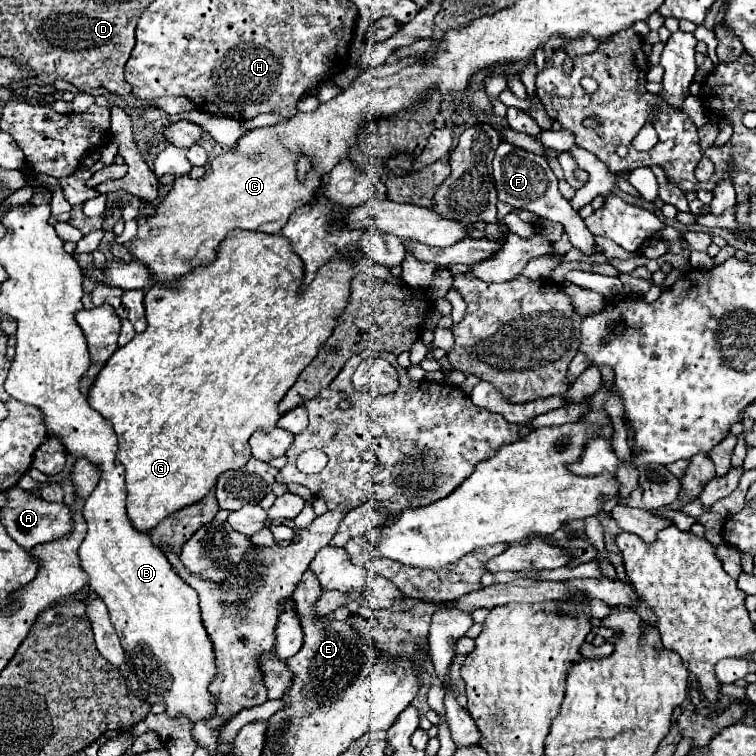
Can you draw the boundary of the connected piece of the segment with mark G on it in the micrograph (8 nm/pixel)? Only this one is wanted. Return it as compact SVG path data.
M232 230L228 234L228 238L224 238L220 250L218 250L218 258L206 266L206 268L198 268L192 274L184 276L180 280L180 288L162 288L162 286L154 286L146 292L144 298L144 306L146 306L146 318L148 318L148 328L142 334L136 334L126 346L118 348L116 354L106 362L106 366L102 368L102 372L98 374L92 390L90 390L90 406L96 412L102 412L102 416L106 420L112 422L116 434L118 434L118 454L116 454L116 462L124 464L126 468L126 488L128 488L128 516L132 520L132 524L136 528L140 528L142 532L152 530L154 526L158 526L164 518L168 518L170 514L174 514L176 510L190 506L198 500L202 500L210 488L216 484L218 476L226 470L238 470L240 466L244 466L244 462L248 462L252 458L250 454L250 446L248 440L256 430L268 432L276 426L278 422L278 404L284 398L284 394L288 392L288 388L296 382L296 378L300 376L300 372L316 358L316 354L320 352L320 348L324 346L326 338L330 338L334 326L336 326L336 318L340 316L340 312L348 306L348 296L350 296L350 282L356 274L360 272L368 272L372 276L378 278L390 278L390 270L386 266L380 266L376 262L372 262L372 258L364 256L364 258L348 258L344 252L340 252L338 256L332 258L332 262L324 264L318 272L316 272L316 280L310 282L306 286L306 290L302 292L302 280L304 280L304 264L300 260L300 256L296 256L296 252L292 250L290 242L286 238L282 238L280 234L264 234L264 232L250 232L250 230Z

